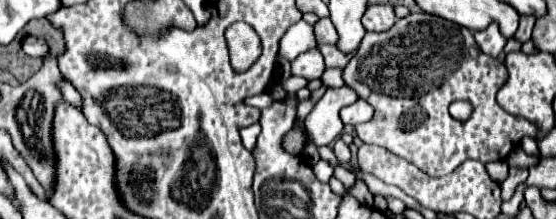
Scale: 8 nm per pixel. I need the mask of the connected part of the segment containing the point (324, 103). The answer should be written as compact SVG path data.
M343 85L339 89L327 89L325 95L315 103L315 107L311 109L311 113L305 119L305 129L307 129L307 137L309 143L303 149L303 157L309 161L309 165L317 163L319 157L319 147L333 143L341 131L343 131L343 123L339 117L339 111L345 105L355 103L359 97L353 93L351 87Z

